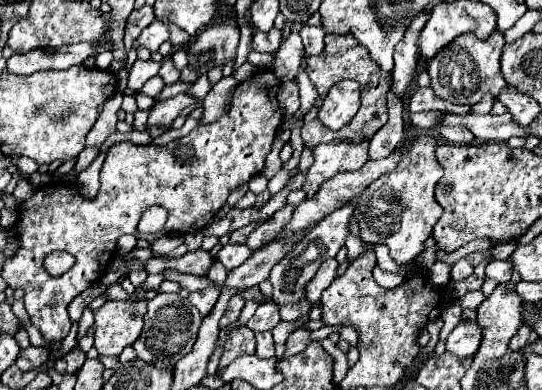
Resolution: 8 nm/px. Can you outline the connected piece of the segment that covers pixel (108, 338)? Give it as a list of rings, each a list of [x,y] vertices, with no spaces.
[[[106,301],[94,311],[94,347],[100,355],[120,355],[126,345],[132,345],[142,331],[142,317],[148,301]]]

